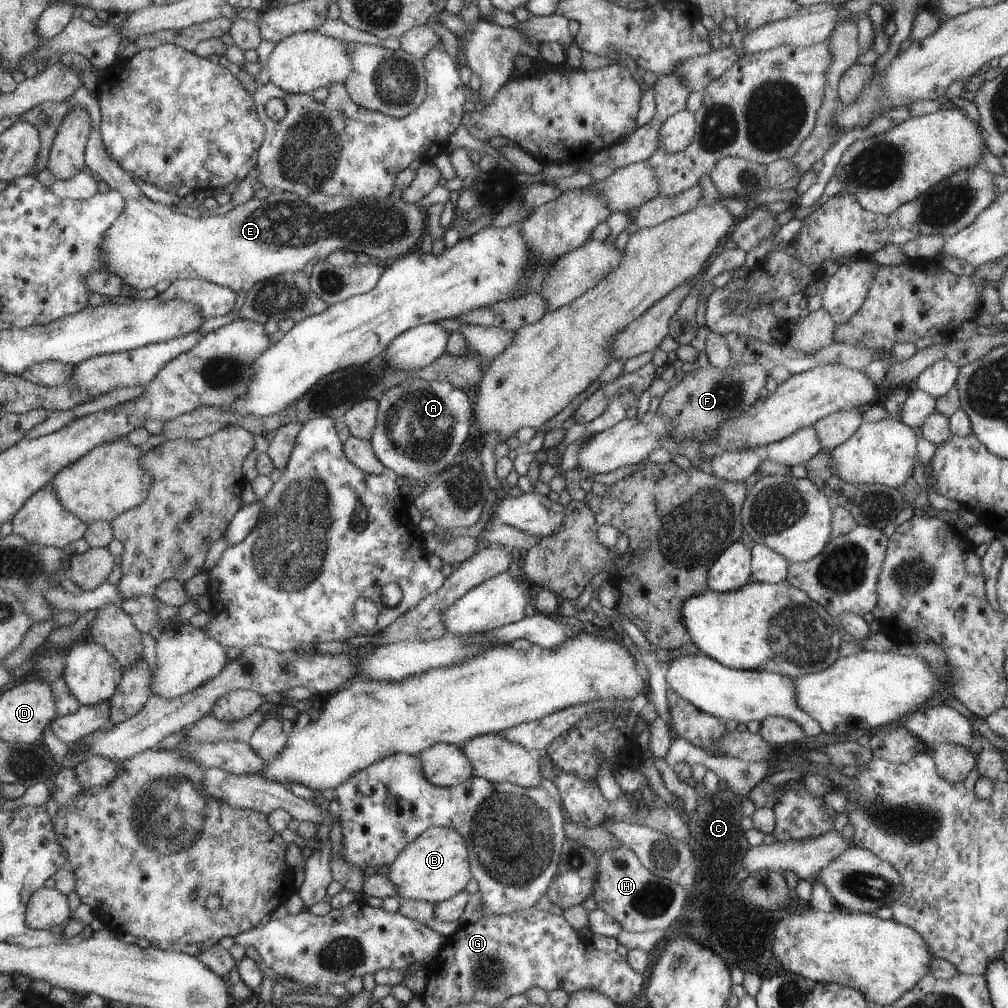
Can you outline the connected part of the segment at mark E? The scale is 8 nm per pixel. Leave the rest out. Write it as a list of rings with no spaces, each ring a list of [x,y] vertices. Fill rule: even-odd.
[[[102,131],[91,132],[90,141],[88,142],[86,148],[86,163],[87,167],[99,174],[102,180],[105,181],[111,189],[121,191],[121,194],[127,194],[127,206],[125,212],[121,214],[115,224],[111,226],[110,230],[106,232],[105,242],[103,242],[103,252],[105,252],[105,262],[107,262],[107,272],[111,274],[117,274],[121,276],[123,280],[126,280],[125,284],[127,286],[132,286],[136,290],[143,290],[145,288],[153,287],[157,282],[161,280],[169,280],[169,282],[175,279],[203,279],[211,283],[215,283],[219,286],[225,286],[229,290],[233,290],[239,294],[239,292],[247,292],[251,286],[257,284],[257,282],[263,282],[267,278],[277,276],[277,274],[283,274],[283,272],[293,272],[295,270],[302,270],[302,267],[307,264],[307,262],[317,262],[318,260],[323,260],[327,255],[333,253],[335,250],[344,250],[353,252],[355,254],[365,254],[373,262],[378,262],[383,264],[383,260],[393,260],[393,258],[399,258],[407,254],[409,250],[413,251],[413,246],[417,242],[417,238],[424,233],[423,230],[423,218],[425,218],[425,212],[421,212],[421,208],[417,208],[414,203],[403,202],[401,197],[391,198],[375,198],[374,201],[364,201],[364,200],[353,200],[353,198],[345,198],[344,196],[327,196],[326,194],[313,193],[307,196],[293,195],[287,192],[272,191],[272,193],[267,194],[265,198],[255,199],[253,197],[249,200],[234,206],[229,210],[229,212],[223,213],[221,215],[215,215],[214,217],[198,217],[192,218],[185,214],[182,214],[173,206],[162,205],[161,203],[156,203],[147,199],[139,189],[135,180],[131,181],[131,174],[129,174],[119,162],[115,162],[115,159],[109,156],[107,152]]]

